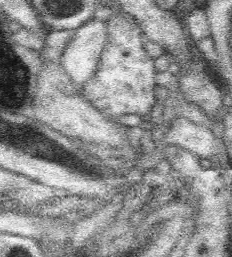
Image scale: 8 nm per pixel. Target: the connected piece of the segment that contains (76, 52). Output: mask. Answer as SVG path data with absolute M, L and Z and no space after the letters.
M88 18L73 31L59 62L78 86L93 78L108 39L108 19Z

